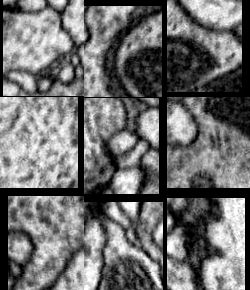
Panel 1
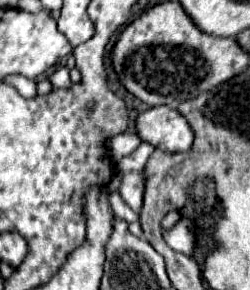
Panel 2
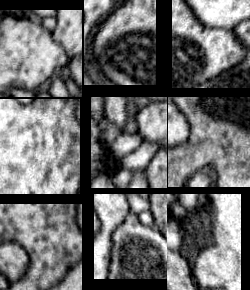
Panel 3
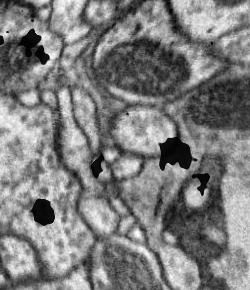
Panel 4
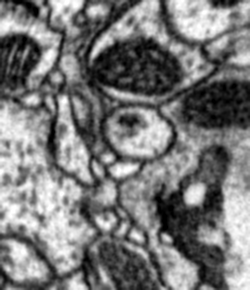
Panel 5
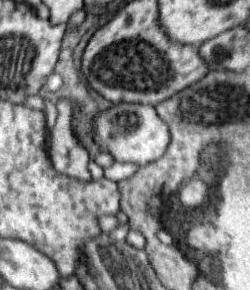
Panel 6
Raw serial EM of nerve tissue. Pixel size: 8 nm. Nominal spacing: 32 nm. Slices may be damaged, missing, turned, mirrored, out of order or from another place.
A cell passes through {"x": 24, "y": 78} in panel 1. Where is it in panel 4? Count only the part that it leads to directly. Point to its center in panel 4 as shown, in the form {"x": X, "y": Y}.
{"x": 31, "y": 98}

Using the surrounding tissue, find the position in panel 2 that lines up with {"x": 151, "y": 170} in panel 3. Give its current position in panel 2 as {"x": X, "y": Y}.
{"x": 144, "y": 175}

